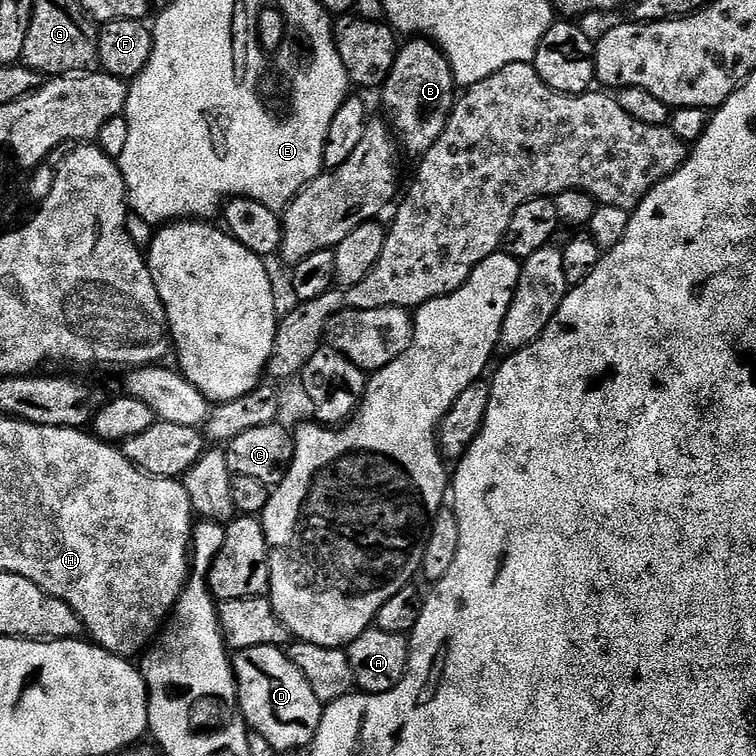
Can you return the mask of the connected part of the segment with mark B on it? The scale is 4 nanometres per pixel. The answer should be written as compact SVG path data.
M412 38L408 45L401 47L396 53L396 61L388 75L388 81L382 85L384 92L384 112L392 119L391 131L398 141L399 147L408 152L423 154L428 152L438 138L446 130L448 120L452 117L452 109L455 108L458 99L458 85L456 75L452 73L452 67L448 59L444 57L444 48L437 46L428 38Z

